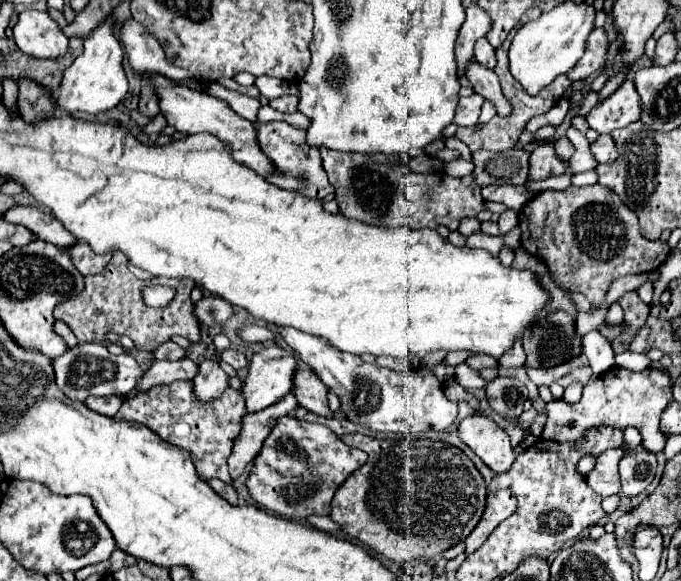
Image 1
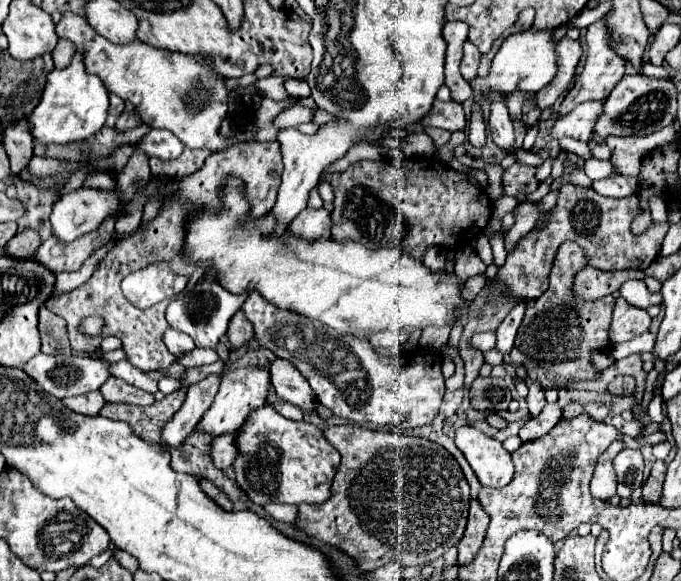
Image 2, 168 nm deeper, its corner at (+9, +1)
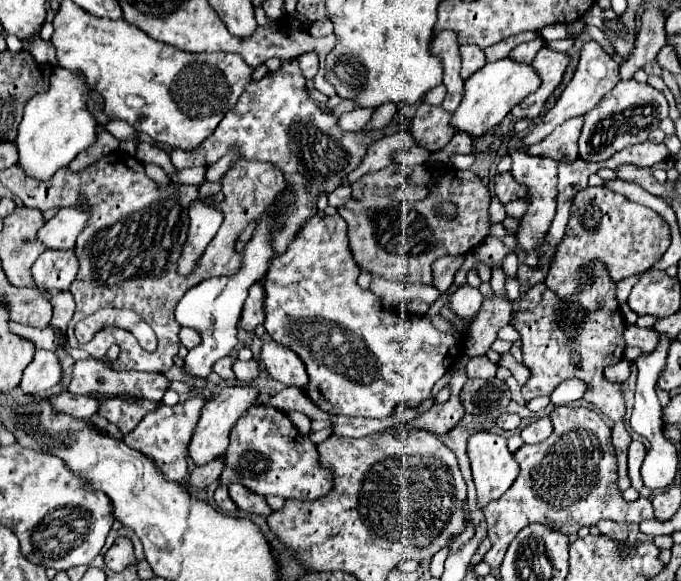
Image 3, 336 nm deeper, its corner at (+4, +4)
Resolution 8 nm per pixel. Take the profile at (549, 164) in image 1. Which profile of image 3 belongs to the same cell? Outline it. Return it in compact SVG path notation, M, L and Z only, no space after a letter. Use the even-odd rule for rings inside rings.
M511 173L495 175L495 195L503 205L507 205L509 201L525 197L525 187L519 185L517 181L513 181Z

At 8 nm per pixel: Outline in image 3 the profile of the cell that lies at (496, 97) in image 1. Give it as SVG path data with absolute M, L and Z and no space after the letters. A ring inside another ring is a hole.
M511 151L509 155L513 159L511 175L515 177L517 183L527 187L527 197L529 197L529 207L527 207L525 215L519 219L521 223L517 227L517 243L525 251L523 265L539 269L541 267L539 249L545 243L545 237L549 233L551 221L553 221L555 211L557 211L557 163L553 159L547 159L547 157L531 157L523 151Z

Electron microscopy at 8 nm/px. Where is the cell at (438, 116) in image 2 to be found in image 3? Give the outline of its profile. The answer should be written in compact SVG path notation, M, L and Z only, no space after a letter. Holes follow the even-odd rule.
M423 101L411 119L411 135L419 147L431 153L439 151L453 137L449 121L451 121L449 111L445 111L443 107L433 107L427 101Z

